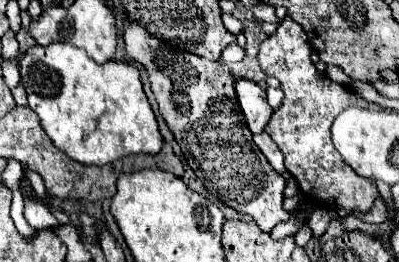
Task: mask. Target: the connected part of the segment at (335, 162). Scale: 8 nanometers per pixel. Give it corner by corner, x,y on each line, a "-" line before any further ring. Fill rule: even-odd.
290,17
282,19
272,37
260,45
258,61
266,75
272,75
280,81
284,91
284,101
266,125
266,133
284,153
286,171
290,171
296,179
304,201
310,201
314,207
342,207
348,211
368,213
380,193
368,179
356,175
352,167
344,163
332,145
330,127
336,115
350,105
360,105
362,109
380,109
380,105
362,99
354,89
338,85
324,73
318,73
310,59
310,43
302,31
302,25

